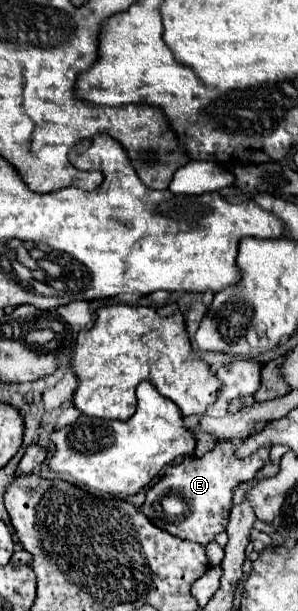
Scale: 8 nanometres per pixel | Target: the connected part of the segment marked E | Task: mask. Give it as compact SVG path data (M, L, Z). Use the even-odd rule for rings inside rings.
M214 447L202 457L184 457L182 463L172 465L166 471L166 475L148 489L146 501L140 507L140 511L150 519L152 525L168 531L170 535L200 545L208 545L226 527L236 485L254 479L266 461L268 461L268 449L262 449L248 459L236 459L232 449L218 449L218 447ZM168 497L170 501L178 501L180 507L178 513L166 509L164 501Z

